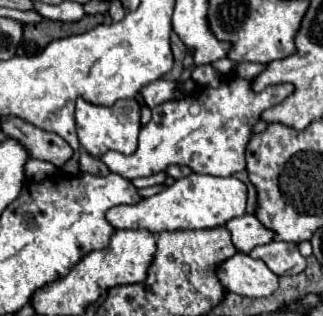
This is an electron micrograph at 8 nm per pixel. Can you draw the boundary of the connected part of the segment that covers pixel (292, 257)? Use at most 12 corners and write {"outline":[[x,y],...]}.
{"outline":[[297,243],[265,245],[267,267],[279,277],[299,275],[307,265]]}

